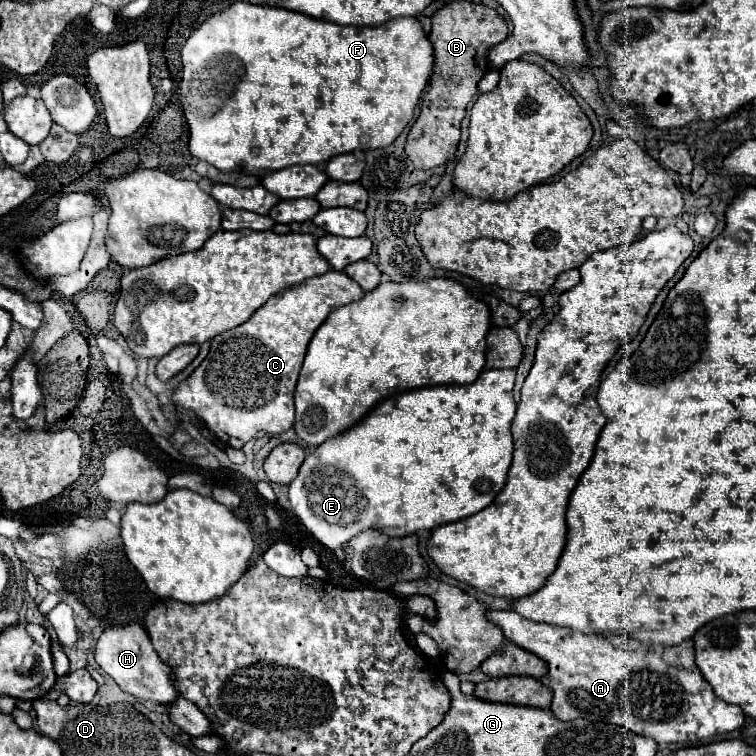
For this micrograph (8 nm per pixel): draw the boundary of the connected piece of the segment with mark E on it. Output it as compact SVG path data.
M484 370L470 386L428 386L428 388L408 390L404 394L388 396L386 400L376 404L376 408L372 408L358 424L354 424L354 428L346 428L346 432L332 436L330 440L316 446L306 456L304 464L298 470L298 476L288 486L288 496L292 502L294 514L302 520L302 524L314 534L314 538L318 542L322 542L326 548L334 550L368 528L380 530L382 534L388 534L388 536L408 536L418 530L432 530L436 526L456 522L456 520L468 518L468 516L484 510L486 506L490 506L494 502L494 498L504 488L508 468L512 462L514 444L512 444L512 434L510 434L510 422L516 412L516 402L512 396L514 376L516 376L516 370Z

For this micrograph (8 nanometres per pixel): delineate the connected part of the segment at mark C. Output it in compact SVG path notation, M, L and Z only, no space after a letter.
M328 270L322 276L304 280L294 288L274 294L262 308L254 312L254 316L248 322L212 338L210 354L192 372L188 380L178 384L174 392L174 402L192 410L198 418L202 418L208 430L230 448L242 448L248 440L252 440L260 432L266 434L286 432L288 428L294 426L294 392L308 342L312 340L318 326L326 320L326 316L332 310L356 302L362 296L364 290L358 288L358 284L354 284L354 280L350 280L344 272L338 270Z

